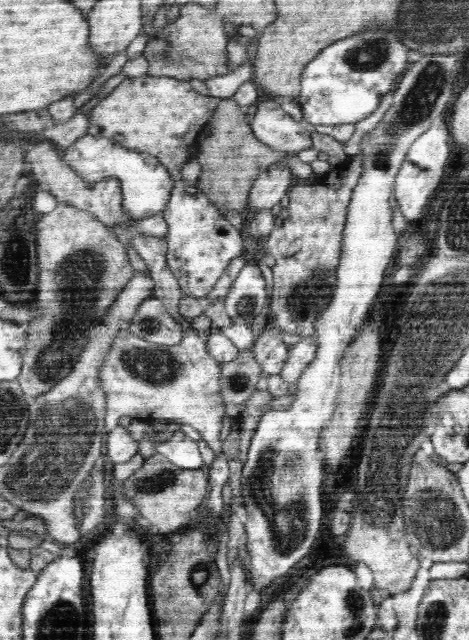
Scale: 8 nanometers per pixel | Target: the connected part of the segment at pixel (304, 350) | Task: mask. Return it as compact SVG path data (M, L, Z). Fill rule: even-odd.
M316 334L290 348L288 358L284 363L282 372L279 374L282 380L294 387L304 368L316 356L316 348L318 348Z

